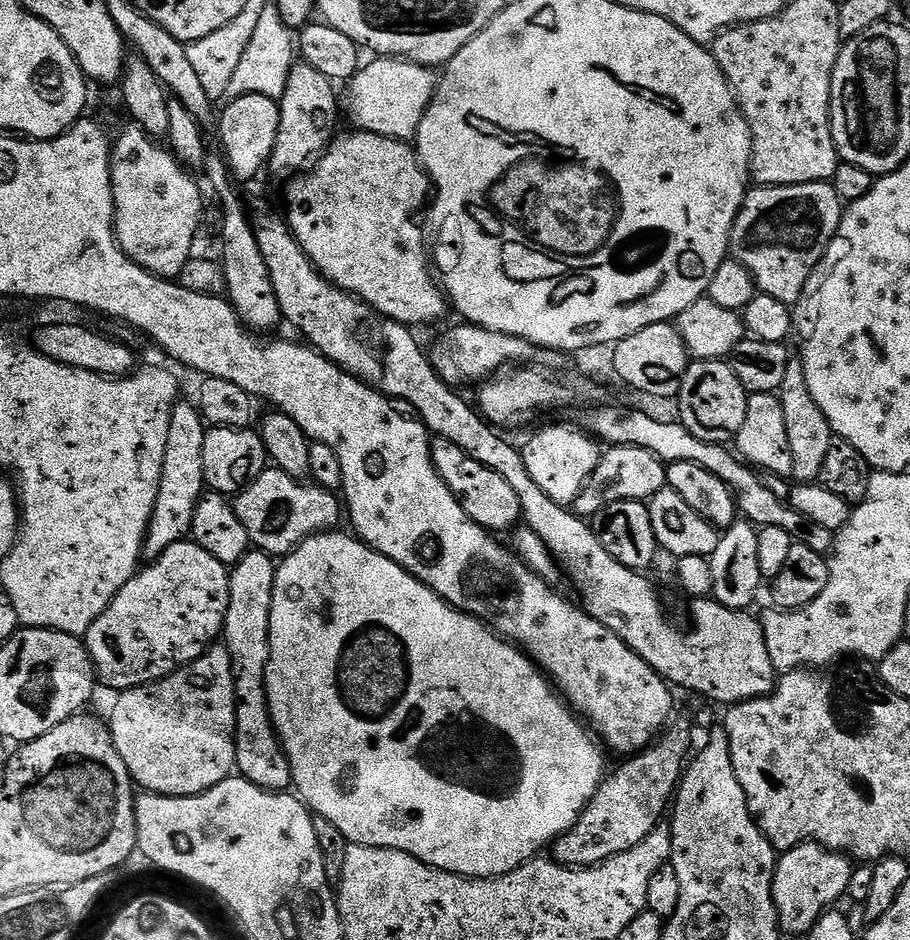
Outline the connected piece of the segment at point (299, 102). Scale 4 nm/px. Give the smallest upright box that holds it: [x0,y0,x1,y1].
[267,62,337,177]

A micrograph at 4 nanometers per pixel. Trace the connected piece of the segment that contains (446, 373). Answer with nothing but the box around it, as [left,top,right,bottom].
[430,322,540,386]

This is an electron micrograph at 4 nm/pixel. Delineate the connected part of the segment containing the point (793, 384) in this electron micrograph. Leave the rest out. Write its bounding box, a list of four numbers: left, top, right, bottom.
[778,358,834,484]

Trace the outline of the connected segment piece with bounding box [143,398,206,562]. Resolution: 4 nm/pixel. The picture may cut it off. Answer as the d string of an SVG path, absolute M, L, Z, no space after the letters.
M185 398L177 399L170 414L170 434L166 434L166 458L162 458L162 482L158 486L158 502L150 518L148 533L144 539L143 559L157 560L166 549L185 539L192 531L194 510L206 491L202 470L202 442L206 421L199 407Z

